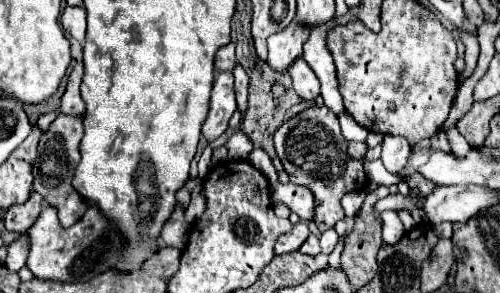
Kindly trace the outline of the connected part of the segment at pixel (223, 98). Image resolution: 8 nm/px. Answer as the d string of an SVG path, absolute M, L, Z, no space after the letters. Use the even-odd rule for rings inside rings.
M221 72L215 82L213 82L213 92L211 92L211 110L209 116L203 124L203 136L213 142L217 140L229 124L229 118L237 110L237 100L235 100L235 86L233 86L233 74L231 72Z

